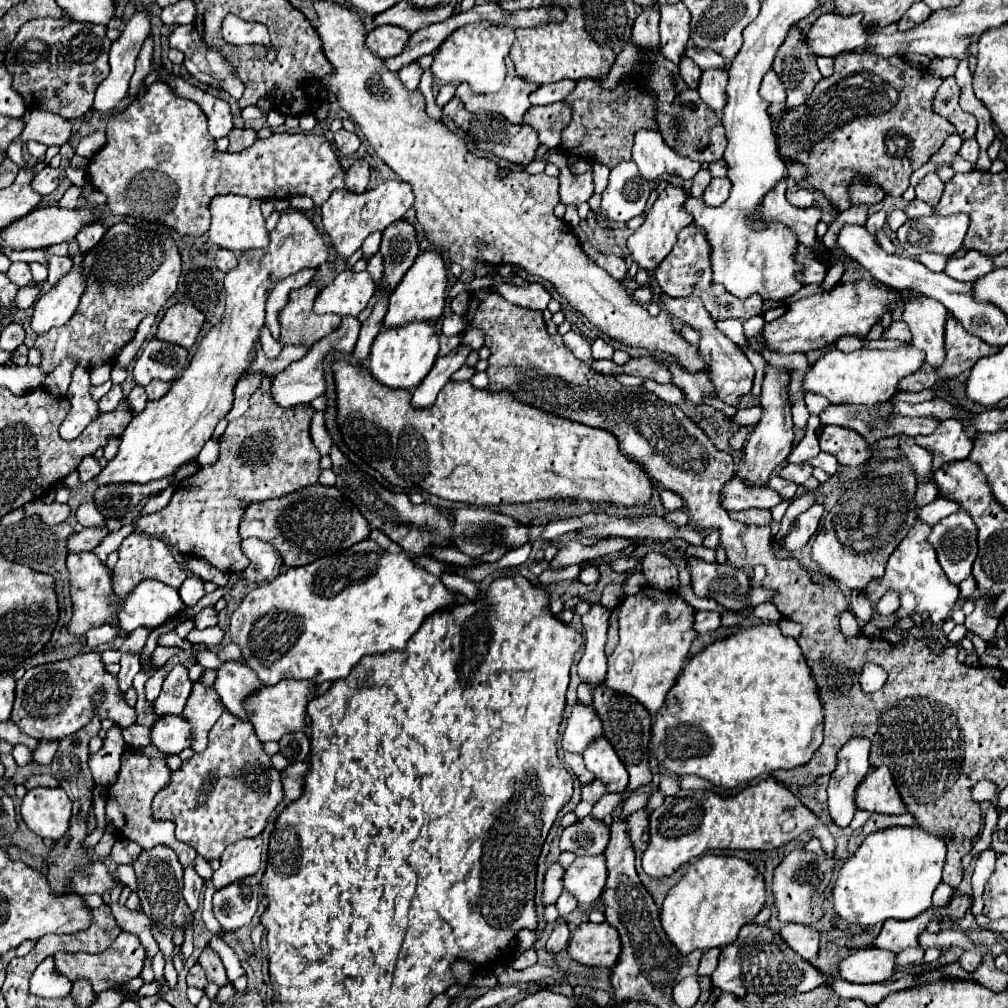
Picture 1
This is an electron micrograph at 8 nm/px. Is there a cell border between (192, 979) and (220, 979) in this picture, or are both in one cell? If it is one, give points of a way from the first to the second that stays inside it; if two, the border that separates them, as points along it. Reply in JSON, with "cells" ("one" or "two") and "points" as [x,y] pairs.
{"cells":"two","points":[[198,963],[200,963],[200,966],[204,969],[207,981],[209,983]]}

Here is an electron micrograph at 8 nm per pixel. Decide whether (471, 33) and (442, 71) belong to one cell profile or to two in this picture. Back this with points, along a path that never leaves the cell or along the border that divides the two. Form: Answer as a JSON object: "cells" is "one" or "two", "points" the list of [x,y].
{"cells":"one","points":[[467,56]]}

